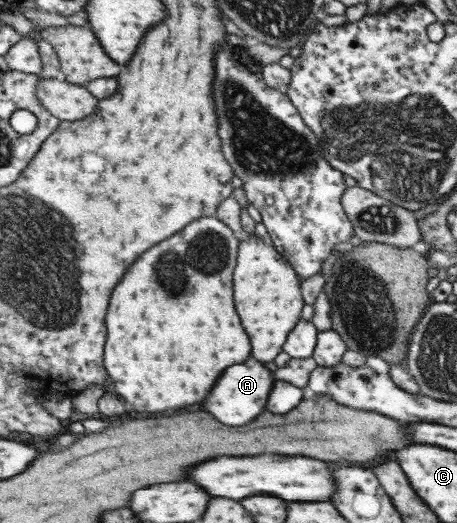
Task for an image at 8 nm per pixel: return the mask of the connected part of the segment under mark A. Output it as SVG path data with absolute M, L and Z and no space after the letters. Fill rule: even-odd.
M251 358L243 364L231 366L227 372L223 372L223 380L219 380L219 384L215 384L215 392L211 392L211 396L207 396L207 400L203 402L203 408L209 410L219 422L223 422L227 426L243 426L243 424L255 420L265 410L269 394L271 394L271 390L274 390L276 383L273 372L269 368L265 368L261 362Z

